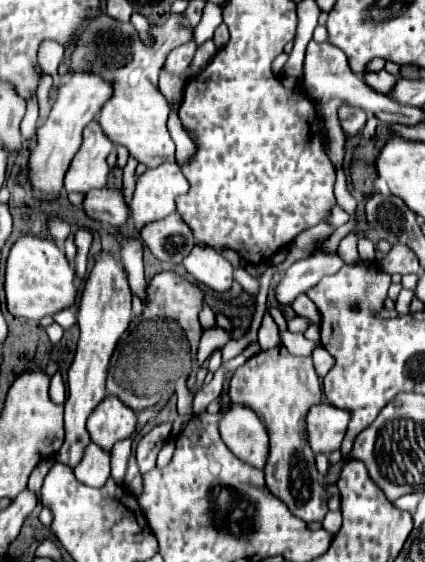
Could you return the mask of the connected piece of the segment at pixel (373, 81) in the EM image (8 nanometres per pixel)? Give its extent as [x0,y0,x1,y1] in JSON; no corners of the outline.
[363,70,401,92]

